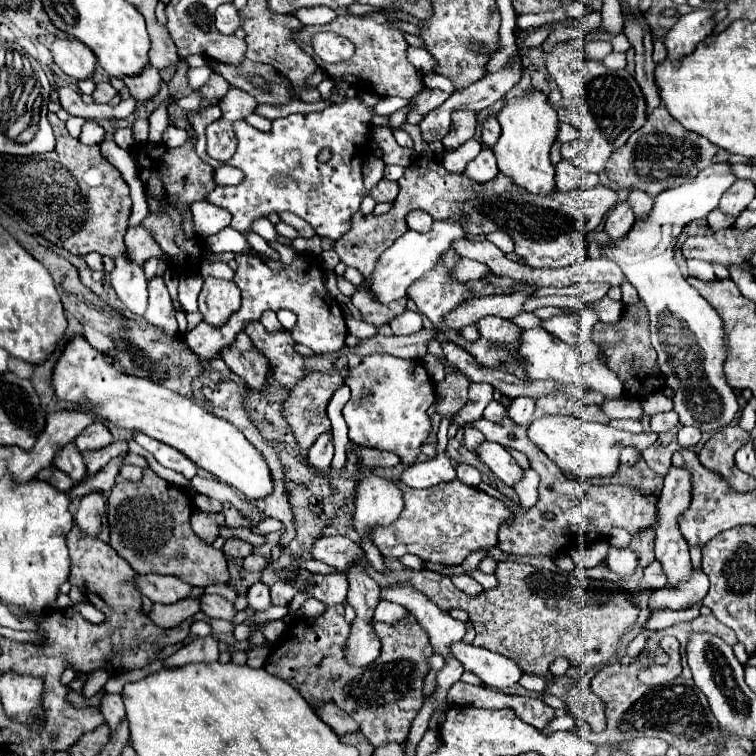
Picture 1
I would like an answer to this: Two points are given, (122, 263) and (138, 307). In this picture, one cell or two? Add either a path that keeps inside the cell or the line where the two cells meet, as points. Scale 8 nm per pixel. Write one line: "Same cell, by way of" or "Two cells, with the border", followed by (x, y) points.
Same cell, by way of (129, 287)

